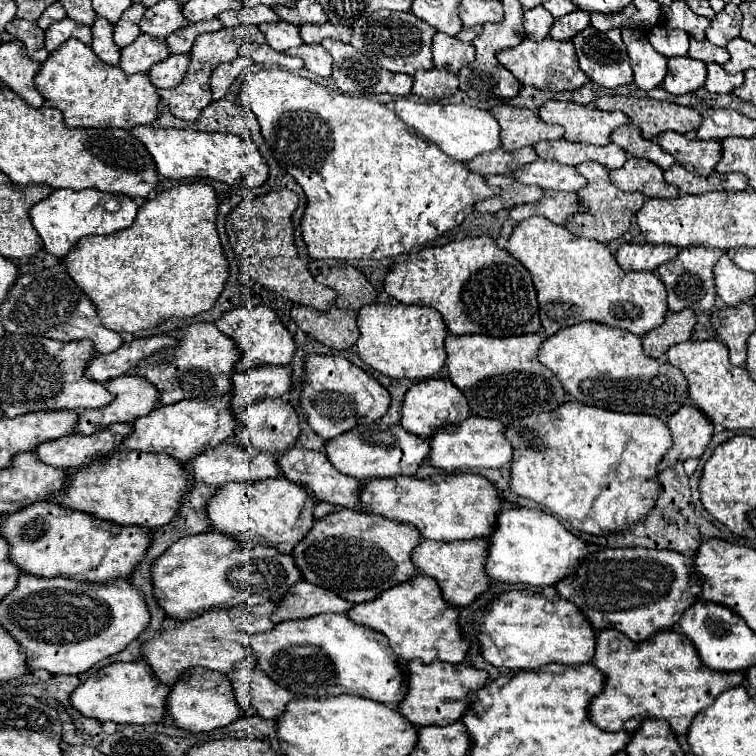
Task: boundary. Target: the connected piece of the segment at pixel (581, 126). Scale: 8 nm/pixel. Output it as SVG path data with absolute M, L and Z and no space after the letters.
M547 102L539 108L539 116L547 124L561 124L569 142L585 144L609 144L609 136L615 128L629 122L623 112L603 112L591 106L575 102Z

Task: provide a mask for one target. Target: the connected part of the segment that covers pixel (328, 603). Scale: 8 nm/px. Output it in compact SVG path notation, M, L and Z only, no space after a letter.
M301 580L283 596L283 600L279 602L279 610L271 616L271 620L279 624L283 620L301 620L325 612L347 614L353 606L355 604L349 604L341 596L335 596L331 590Z

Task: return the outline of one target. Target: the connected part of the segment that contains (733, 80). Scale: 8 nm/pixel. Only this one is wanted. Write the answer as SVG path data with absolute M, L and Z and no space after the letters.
M707 64L707 80L705 88L715 94L727 94L733 92L735 86L743 84L743 74L727 74L719 64Z

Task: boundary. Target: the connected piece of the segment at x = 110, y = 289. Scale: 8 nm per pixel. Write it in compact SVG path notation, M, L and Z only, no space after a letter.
M191 182L145 200L133 226L109 236L89 236L65 258L67 272L87 292L109 330L137 334L167 318L207 312L225 288L229 264L217 236L217 196L209 184Z

